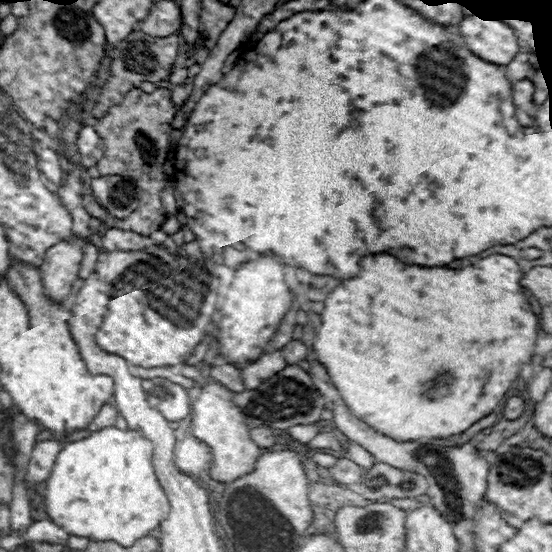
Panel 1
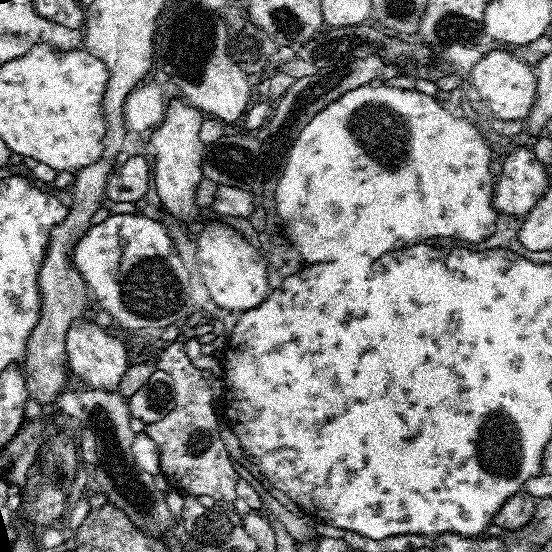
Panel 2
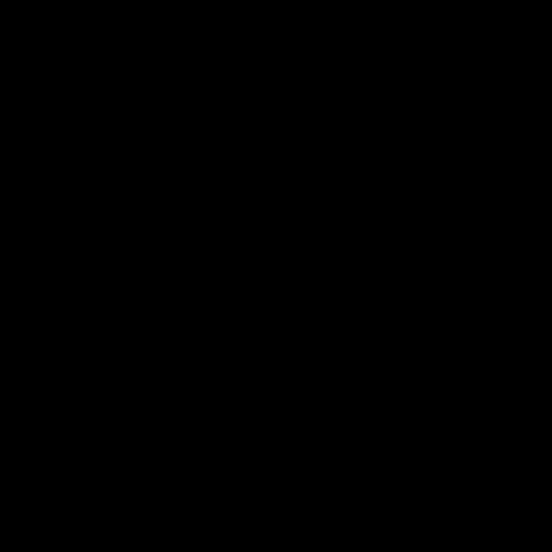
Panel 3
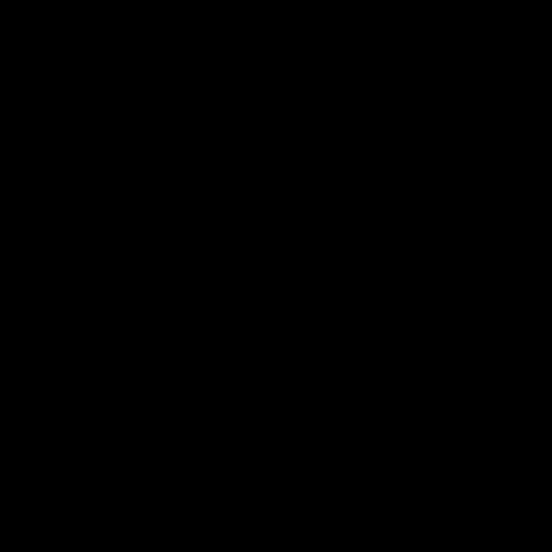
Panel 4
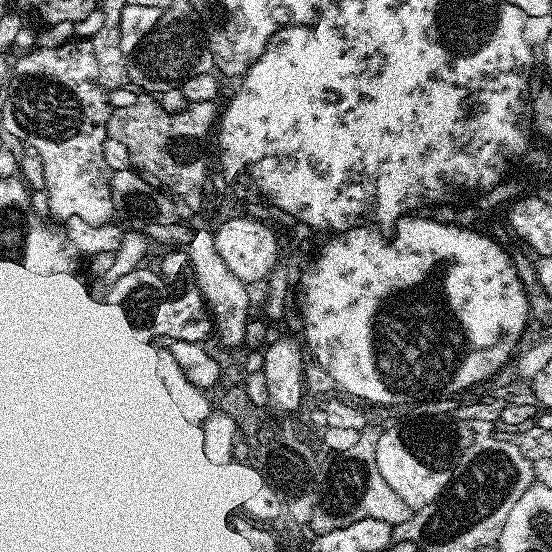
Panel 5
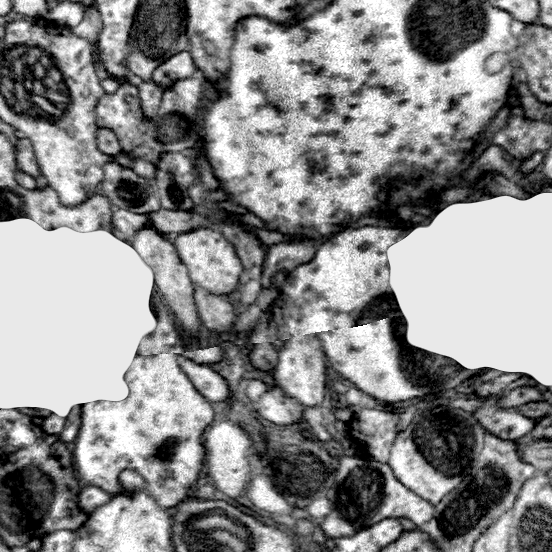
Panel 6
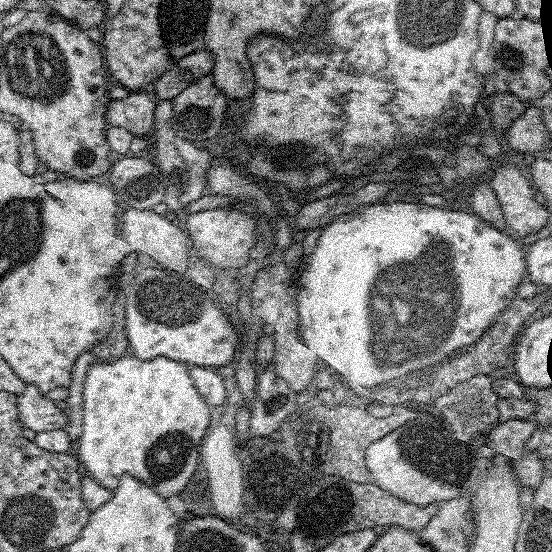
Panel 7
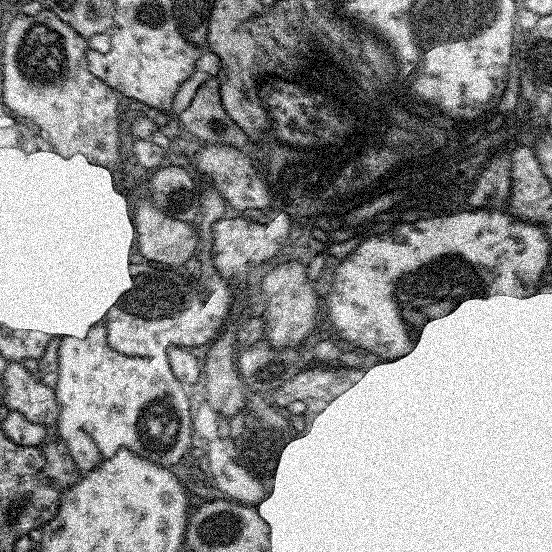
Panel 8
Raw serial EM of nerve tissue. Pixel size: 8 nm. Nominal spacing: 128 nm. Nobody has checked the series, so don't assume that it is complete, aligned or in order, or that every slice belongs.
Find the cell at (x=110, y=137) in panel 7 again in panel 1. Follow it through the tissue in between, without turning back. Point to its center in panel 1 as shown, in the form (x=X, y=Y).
(x=91, y=148)

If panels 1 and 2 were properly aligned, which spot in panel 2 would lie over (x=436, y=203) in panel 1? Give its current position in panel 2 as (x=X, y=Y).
(x=432, y=307)

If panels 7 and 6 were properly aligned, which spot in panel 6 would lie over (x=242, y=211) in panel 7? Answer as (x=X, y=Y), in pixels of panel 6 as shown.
(x=230, y=230)

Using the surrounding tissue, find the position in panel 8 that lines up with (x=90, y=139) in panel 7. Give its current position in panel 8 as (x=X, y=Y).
(x=110, y=154)

